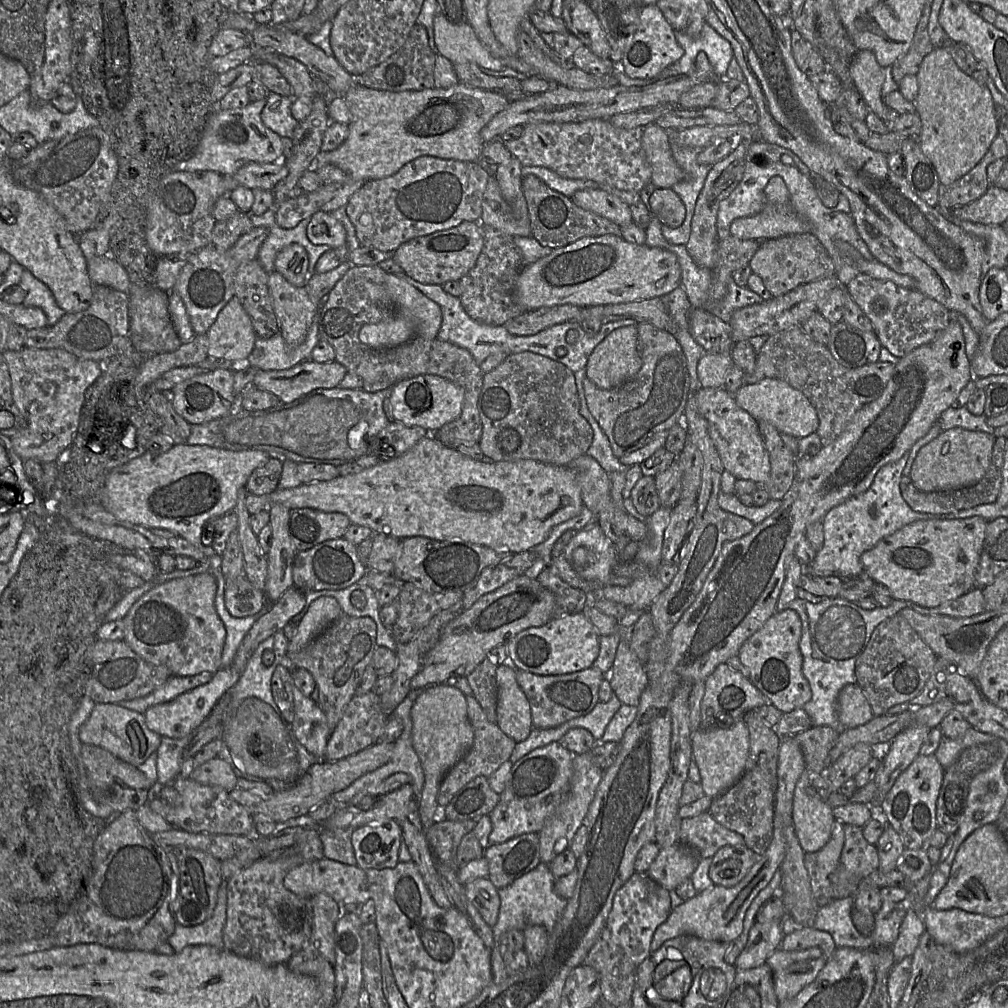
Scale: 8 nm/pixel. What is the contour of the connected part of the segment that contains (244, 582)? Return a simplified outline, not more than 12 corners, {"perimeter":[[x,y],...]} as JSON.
{"perimeter":[[245,575],[225,582],[233,617],[257,615],[269,603]]}

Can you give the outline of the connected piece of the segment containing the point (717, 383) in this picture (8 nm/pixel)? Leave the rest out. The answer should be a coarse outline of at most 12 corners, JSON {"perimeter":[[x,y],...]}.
{"perimeter":[[704,352],[698,366],[703,388],[723,388],[731,353]]}

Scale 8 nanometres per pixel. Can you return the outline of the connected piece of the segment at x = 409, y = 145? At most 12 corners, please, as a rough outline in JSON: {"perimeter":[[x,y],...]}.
{"perimeter":[[356,80],[325,184],[386,178],[422,156],[477,162],[510,103],[462,82],[391,92]]}

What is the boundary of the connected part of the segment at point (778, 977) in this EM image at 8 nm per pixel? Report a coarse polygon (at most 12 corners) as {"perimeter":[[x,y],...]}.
{"perimeter":[[776,949],[766,960],[779,1002],[813,982],[822,950]]}

